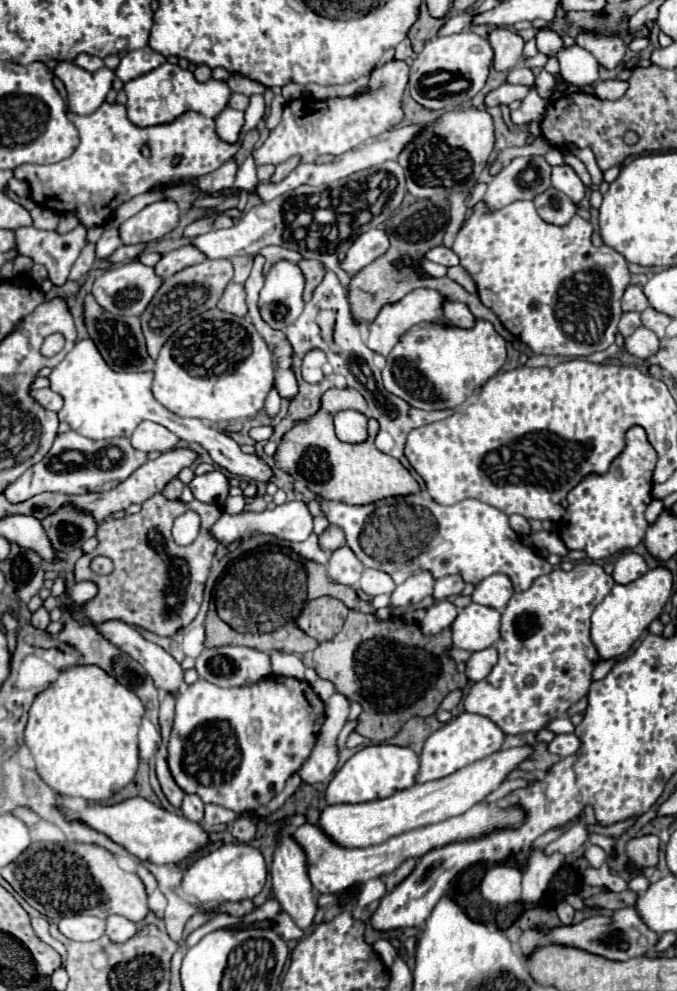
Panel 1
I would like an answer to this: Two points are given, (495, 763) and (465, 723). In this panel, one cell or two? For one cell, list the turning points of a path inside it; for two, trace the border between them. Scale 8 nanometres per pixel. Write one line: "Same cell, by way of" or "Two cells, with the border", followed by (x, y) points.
Two cells, with the border (464, 768), (501, 749)

